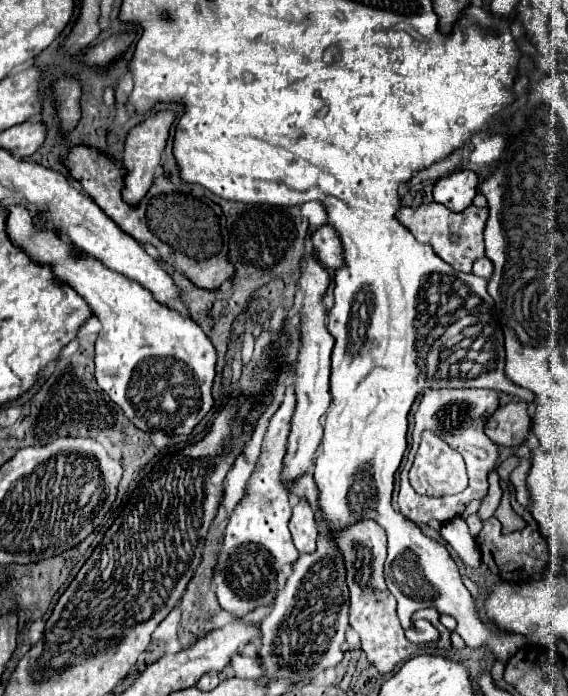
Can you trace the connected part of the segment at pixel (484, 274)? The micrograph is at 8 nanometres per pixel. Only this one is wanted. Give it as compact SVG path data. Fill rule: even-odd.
M482 258L482 260L474 262L474 270L472 270L472 274L476 274L476 276L488 280L488 278L492 276L492 272L494 272L494 264L492 264L488 258Z

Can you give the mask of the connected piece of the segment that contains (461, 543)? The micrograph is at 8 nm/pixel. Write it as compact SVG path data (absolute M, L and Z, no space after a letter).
M454 518L442 524L438 534L458 552L464 564L474 566L474 568L480 564L480 550L476 546L476 540L470 536L470 530L464 518Z

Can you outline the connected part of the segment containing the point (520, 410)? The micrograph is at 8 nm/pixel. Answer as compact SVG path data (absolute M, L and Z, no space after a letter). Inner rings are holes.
M512 400L506 406L500 406L488 422L486 436L498 446L520 446L532 430L532 416L528 412L528 402Z

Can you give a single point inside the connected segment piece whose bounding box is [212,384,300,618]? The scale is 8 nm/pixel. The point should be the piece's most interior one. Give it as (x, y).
(257, 553)

